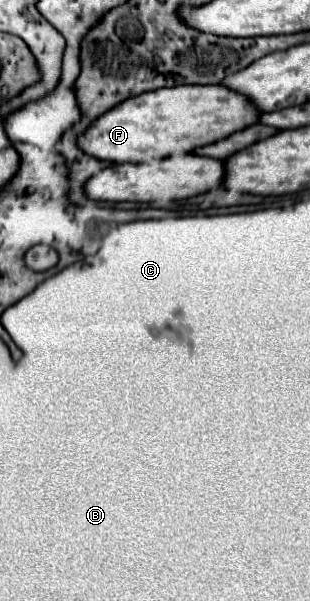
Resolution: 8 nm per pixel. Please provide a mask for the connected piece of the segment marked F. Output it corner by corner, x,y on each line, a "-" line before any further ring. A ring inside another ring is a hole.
179,85
171,89
157,89
151,93
143,93
139,97
131,97
129,101
123,101
109,113
101,115
85,135
79,137
79,147
105,161
115,163
145,163
151,159
165,159
175,153
191,153
197,147
205,147
213,141
221,141
247,125
259,123
259,109
241,93
223,87
223,85

